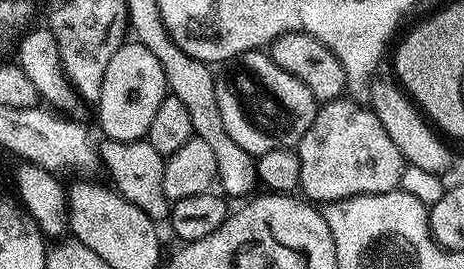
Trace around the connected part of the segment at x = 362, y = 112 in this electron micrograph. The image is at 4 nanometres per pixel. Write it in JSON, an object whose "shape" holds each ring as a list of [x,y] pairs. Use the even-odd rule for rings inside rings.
{"shape":[[[341,96],[332,102],[325,102],[314,116],[314,124],[306,128],[298,147],[300,155],[300,190],[303,197],[312,204],[327,204],[343,198],[353,198],[356,194],[381,194],[399,187],[406,165],[398,144],[386,136],[382,120],[367,105],[359,106],[356,100]]]}

